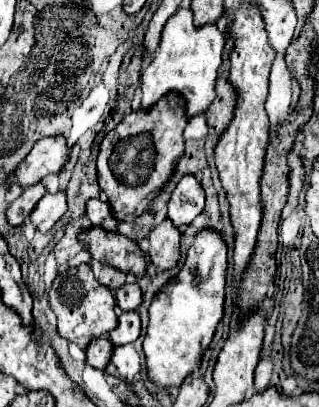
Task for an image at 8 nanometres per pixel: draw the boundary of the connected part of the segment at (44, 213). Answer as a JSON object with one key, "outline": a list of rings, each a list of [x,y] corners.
{"outline":[[[58,191],[56,195],[46,193],[28,215],[28,221],[34,223],[34,227],[40,233],[48,233],[64,213],[66,213],[66,195],[62,191]]]}

